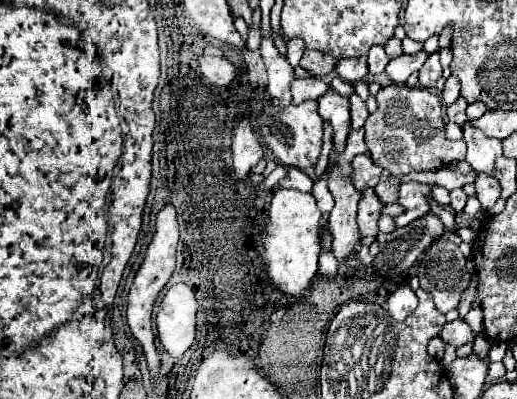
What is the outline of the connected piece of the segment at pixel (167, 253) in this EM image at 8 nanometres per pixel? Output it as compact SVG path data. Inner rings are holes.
M165 204L159 214L157 214L157 226L155 226L155 236L145 252L143 264L139 266L131 290L129 290L129 300L127 300L127 322L129 328L133 332L133 336L139 340L139 344L143 346L151 376L157 376L159 370L159 354L155 350L155 338L153 338L153 330L151 330L151 314L153 314L153 304L159 296L159 292L163 290L165 282L171 278L173 268L175 268L175 248L177 248L177 240L179 240L179 224L177 224L177 212L173 208L173 204Z

